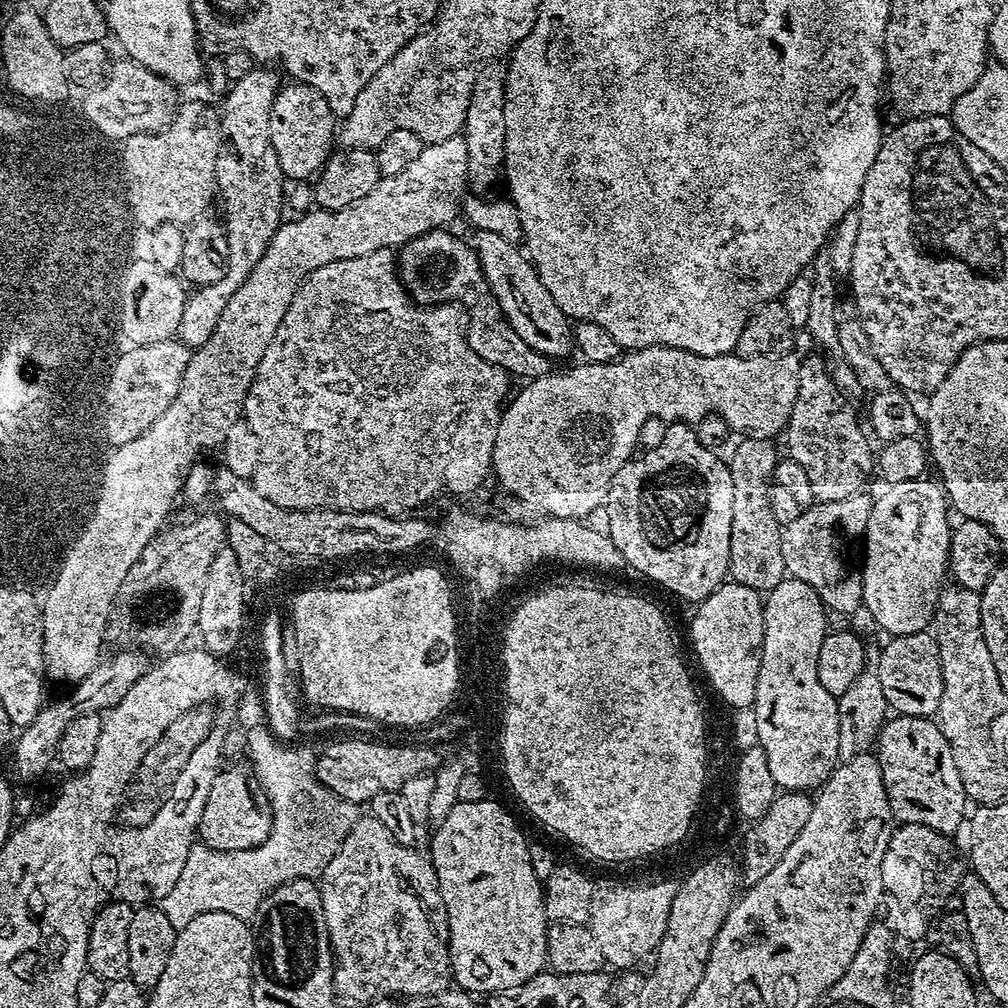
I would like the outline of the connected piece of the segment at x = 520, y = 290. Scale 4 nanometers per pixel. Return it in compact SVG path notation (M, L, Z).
M473 231L471 235L470 243L478 254L484 277L502 314L508 319L510 326L514 326L518 338L522 338L526 346L534 346L538 354L549 358L573 355L573 325L570 318L560 309L558 302L554 302L550 290L542 286L542 278L531 259L517 245L506 242L500 234Z

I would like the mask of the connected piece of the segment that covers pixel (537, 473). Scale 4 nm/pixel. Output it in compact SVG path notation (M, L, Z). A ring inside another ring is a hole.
M638 348L635 350L628 350L623 353L619 358L611 360L609 364L589 364L587 362L580 362L577 368L568 368L565 372L559 372L559 370L553 370L548 375L538 378L537 380L529 380L523 386L524 389L520 393L513 395L511 399L507 401L504 413L500 416L500 425L498 426L498 438L494 442L494 454L492 455L492 472L494 476L500 479L500 484L504 487L505 493L514 495L518 499L524 501L525 505L531 506L532 504L536 508L541 508L544 514L549 517L556 517L558 519L574 519L583 521L586 516L590 515L595 508L603 509L608 502L608 491L610 490L610 482L614 478L614 474L618 474L618 470L628 461L633 459L634 453L637 451L636 443L640 440L640 431L644 428L644 423L647 420L664 420L663 422L695 422L706 418L708 415L720 416L726 423L728 423L729 429L733 433L744 432L740 434L747 434L752 438L772 438L775 437L775 432L783 433L785 431L788 419L790 418L790 410L794 406L794 398L798 394L798 374L800 373L800 365L802 363L801 357L796 354L785 354L783 356L759 356L758 358L746 358L745 356L737 356L735 354L729 354L726 356L703 356L702 354L694 354L693 352L687 352L686 350L678 350L677 348Z

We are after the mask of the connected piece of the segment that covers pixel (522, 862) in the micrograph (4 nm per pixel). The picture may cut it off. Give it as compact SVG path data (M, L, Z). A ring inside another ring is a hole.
M495 798L453 805L436 833L430 836L430 859L440 879L440 893L448 915L446 939L448 953L452 955L452 978L469 994L504 994L545 971L550 921L544 915L544 889L530 864L529 837L524 837L515 818Z

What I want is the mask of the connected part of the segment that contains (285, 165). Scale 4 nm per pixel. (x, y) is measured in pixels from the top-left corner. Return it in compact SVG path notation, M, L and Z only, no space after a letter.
M295 82L289 85L289 88L288 85L281 87L274 98L274 106L270 106L270 142L285 177L289 181L296 180L292 182L304 182L307 176L315 177L328 161L334 148L332 140L334 144L338 120L318 90Z

